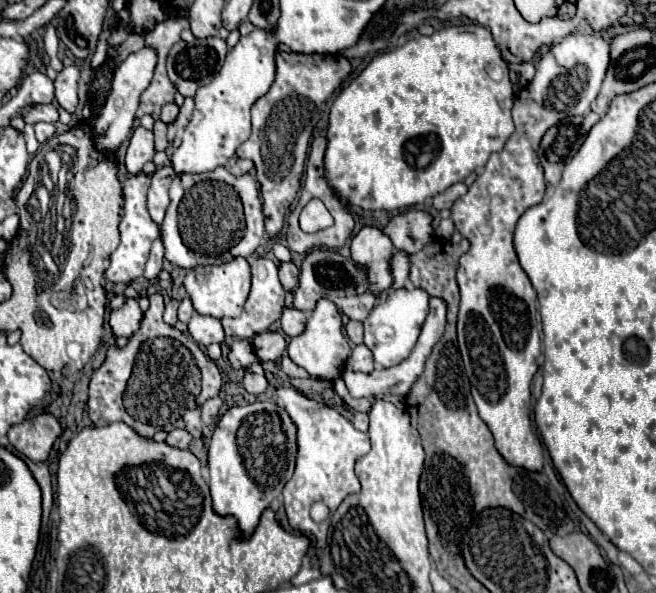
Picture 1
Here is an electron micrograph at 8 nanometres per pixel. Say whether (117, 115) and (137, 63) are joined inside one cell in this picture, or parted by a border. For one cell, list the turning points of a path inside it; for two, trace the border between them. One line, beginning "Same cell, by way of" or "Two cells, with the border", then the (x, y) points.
Same cell, by way of (110, 109), (118, 83)

